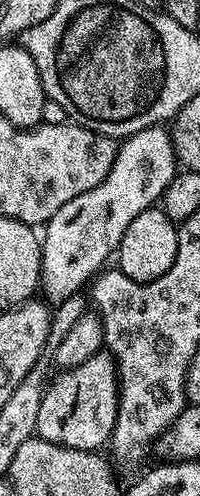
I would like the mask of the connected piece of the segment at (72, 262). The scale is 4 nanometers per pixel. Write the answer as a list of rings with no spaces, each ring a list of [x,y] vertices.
[[[162,125],[150,126],[126,139],[118,147],[109,176],[97,188],[89,188],[89,192],[73,196],[69,204],[61,204],[45,224],[47,231],[41,234],[42,297],[48,303],[58,304],[80,293],[108,265],[107,257],[116,253],[125,228],[133,224],[142,210],[152,209],[162,199],[176,173],[175,149],[170,133]]]

